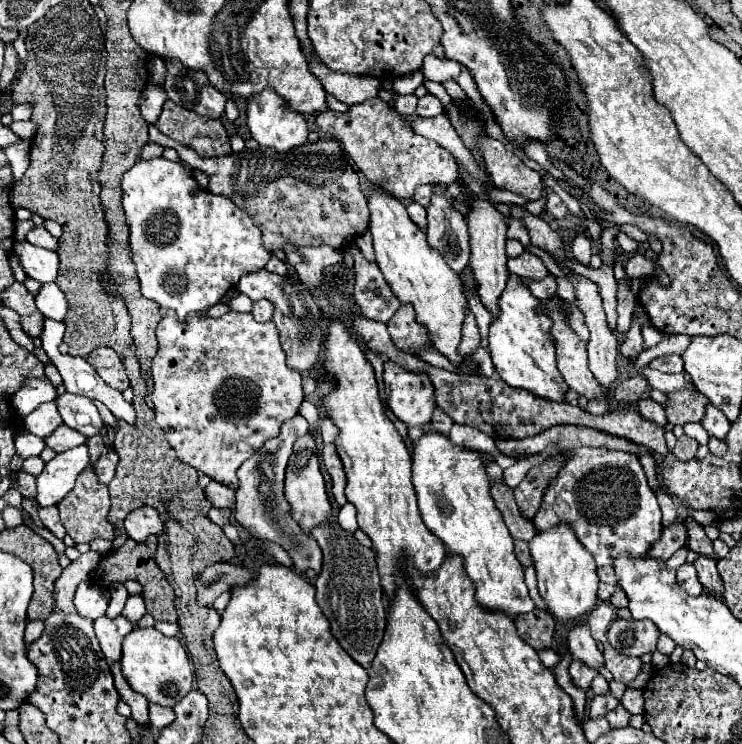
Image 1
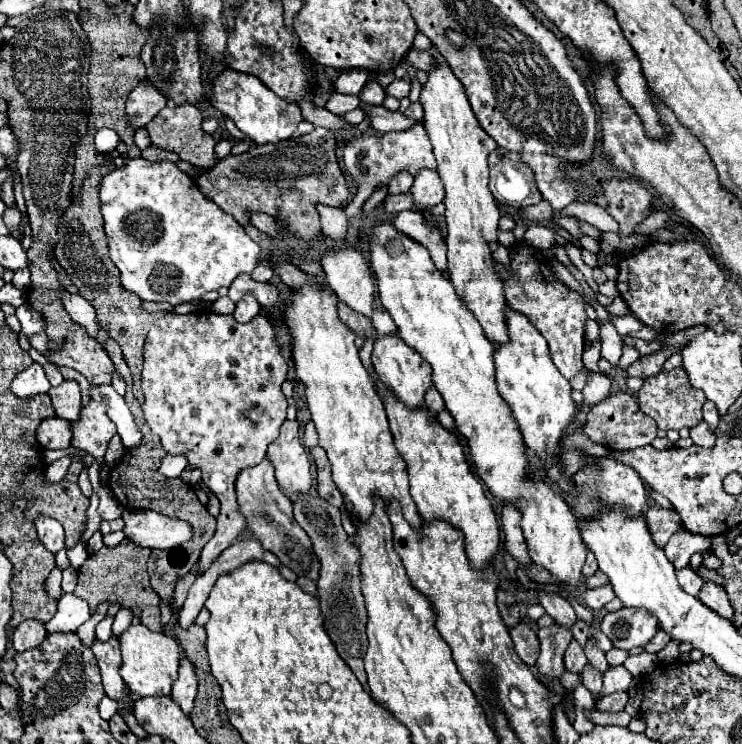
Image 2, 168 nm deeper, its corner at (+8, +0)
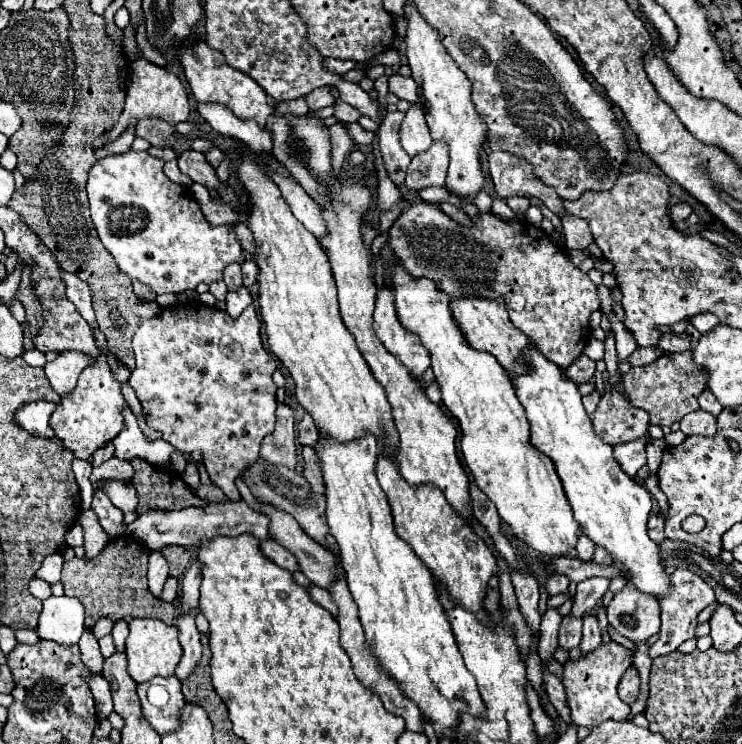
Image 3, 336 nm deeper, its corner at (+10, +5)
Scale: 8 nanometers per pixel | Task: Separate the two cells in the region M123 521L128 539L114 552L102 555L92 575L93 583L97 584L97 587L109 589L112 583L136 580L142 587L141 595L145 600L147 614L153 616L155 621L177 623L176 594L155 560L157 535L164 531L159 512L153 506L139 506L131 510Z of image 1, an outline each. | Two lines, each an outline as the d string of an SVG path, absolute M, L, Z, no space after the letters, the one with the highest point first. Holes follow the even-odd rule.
M143 505L131 510L124 521L126 535L136 542L144 542L150 535L160 535L164 524L153 506Z
M150 535L144 542L136 542L128 537L126 542L107 555L102 555L97 564L96 571L93 572L93 583L97 587L109 589L112 583L126 583L126 581L136 580L141 584L141 595L144 597L147 614L154 617L155 621L178 622L176 610L176 594L168 579L156 563L155 552L157 550L157 535Z

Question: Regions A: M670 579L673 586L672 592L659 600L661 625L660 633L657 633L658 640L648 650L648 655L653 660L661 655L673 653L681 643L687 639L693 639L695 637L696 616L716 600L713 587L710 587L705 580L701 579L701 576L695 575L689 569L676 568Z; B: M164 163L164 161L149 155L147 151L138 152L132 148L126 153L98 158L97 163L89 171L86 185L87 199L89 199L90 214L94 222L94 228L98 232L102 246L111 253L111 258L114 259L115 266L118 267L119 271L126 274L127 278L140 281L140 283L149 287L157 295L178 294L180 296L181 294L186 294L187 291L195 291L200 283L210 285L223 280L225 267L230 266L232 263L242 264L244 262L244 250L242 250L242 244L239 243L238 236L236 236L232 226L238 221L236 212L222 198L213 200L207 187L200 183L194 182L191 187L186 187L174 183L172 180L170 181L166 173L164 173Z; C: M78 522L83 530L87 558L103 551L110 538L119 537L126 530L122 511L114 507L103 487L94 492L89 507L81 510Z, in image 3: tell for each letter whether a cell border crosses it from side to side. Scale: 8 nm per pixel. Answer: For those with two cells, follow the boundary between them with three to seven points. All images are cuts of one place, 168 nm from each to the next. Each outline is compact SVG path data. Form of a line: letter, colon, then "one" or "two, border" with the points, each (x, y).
A: one
B: two, border (190, 187), (189, 189), (198, 201), (201, 211), (212, 224), (229, 223), (231, 225)
C: two, border (89, 507), (95, 513), (103, 530), (110, 537)

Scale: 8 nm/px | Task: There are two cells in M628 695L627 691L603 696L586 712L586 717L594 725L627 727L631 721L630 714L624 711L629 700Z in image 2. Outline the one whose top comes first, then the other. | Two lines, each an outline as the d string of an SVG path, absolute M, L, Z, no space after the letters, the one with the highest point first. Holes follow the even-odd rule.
M616 692L608 696L603 696L596 702L597 708L604 712L621 712L625 710L629 696L627 692Z
M596 704L586 712L586 717L588 717L594 725L602 726L613 725L627 727L631 721L631 716L626 711L604 712L599 710Z

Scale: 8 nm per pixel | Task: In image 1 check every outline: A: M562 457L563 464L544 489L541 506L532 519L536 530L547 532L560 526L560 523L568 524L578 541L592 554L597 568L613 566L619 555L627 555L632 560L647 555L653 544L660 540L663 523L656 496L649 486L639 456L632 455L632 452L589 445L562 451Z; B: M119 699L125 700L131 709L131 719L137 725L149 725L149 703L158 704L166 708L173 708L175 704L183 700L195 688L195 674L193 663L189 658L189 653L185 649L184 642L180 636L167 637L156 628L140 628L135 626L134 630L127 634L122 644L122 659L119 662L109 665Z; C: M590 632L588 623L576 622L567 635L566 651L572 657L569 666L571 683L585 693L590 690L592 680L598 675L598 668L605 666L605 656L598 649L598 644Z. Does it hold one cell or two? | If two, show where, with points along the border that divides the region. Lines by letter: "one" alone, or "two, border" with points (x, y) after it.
A: one
B: two, border (119, 660), (121, 674), (125, 681), (148, 703)
C: two, border (572, 661), (574, 659), (581, 661), (596, 670)

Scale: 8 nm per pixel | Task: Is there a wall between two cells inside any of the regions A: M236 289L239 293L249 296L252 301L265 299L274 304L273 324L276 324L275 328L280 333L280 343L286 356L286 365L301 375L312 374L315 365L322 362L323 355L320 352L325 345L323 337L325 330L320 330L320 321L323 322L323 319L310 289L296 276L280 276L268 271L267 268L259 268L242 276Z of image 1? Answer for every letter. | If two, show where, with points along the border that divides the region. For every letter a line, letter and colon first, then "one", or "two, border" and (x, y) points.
A: one

